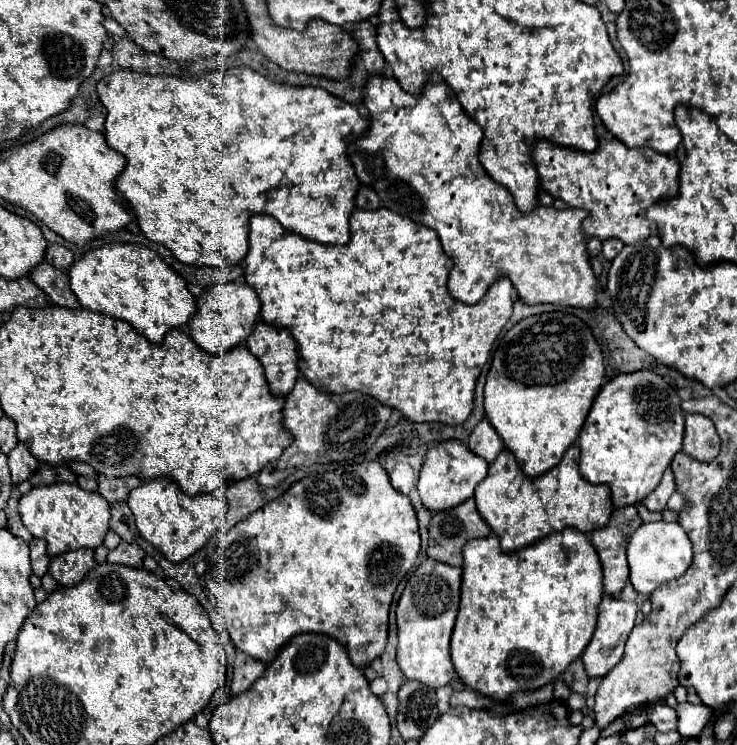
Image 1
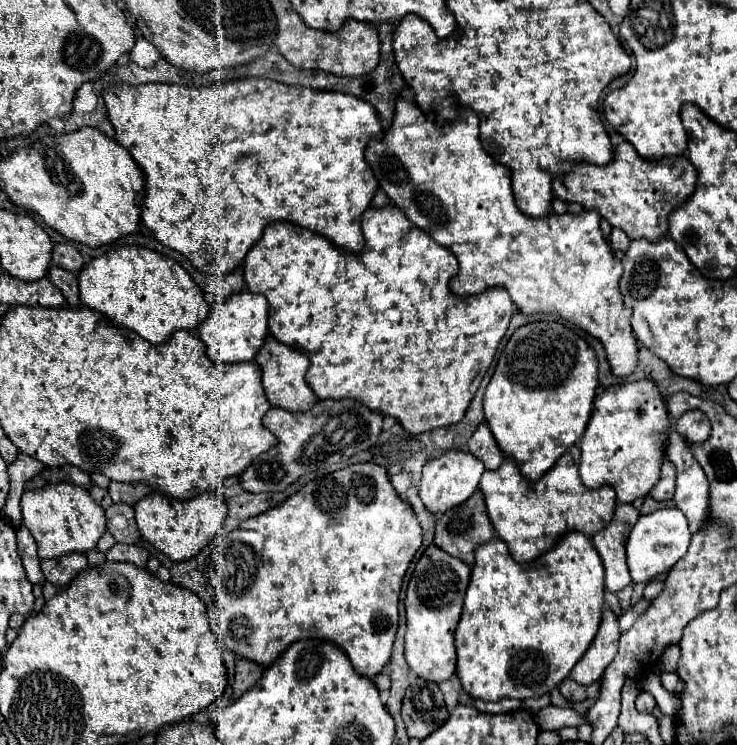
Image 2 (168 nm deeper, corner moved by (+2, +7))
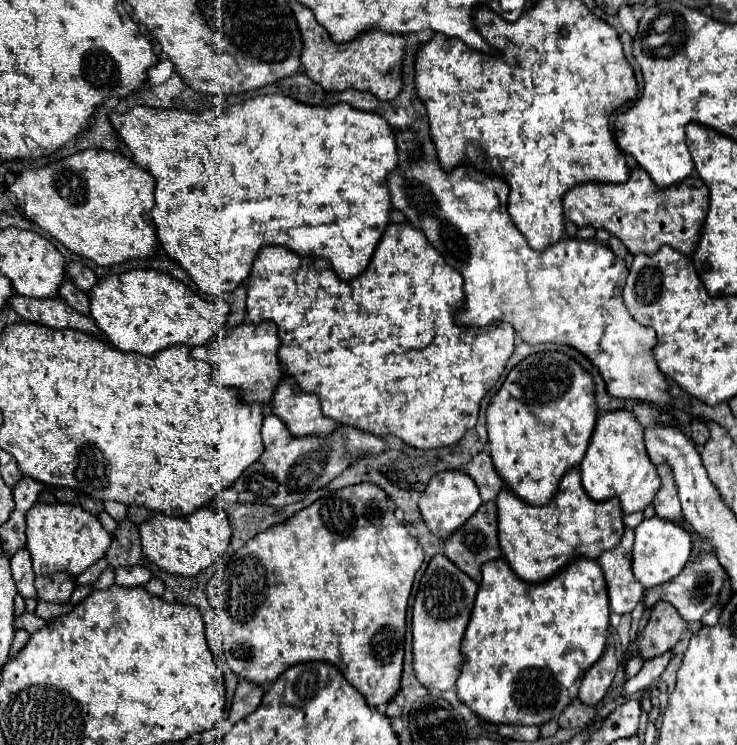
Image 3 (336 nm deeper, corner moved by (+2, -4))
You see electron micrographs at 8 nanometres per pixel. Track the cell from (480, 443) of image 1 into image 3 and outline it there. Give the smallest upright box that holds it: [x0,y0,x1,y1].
[465,452,503,502]

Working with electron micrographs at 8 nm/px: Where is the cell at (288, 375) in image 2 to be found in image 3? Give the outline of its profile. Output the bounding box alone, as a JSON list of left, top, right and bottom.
[271,376,339,436]

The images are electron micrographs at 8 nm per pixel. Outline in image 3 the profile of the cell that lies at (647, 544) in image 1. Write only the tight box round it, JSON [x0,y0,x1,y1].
[633,516,691,588]

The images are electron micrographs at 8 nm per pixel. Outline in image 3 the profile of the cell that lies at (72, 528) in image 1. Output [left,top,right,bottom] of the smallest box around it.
[27,502,111,576]

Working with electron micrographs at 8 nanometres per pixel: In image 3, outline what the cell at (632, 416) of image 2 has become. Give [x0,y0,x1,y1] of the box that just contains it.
[579,410,661,514]

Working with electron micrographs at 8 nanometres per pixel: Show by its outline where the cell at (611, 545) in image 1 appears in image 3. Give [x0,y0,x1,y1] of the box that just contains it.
[597,528,643,614]

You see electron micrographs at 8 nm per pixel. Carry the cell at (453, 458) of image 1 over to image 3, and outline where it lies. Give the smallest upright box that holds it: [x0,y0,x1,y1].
[419,470,481,540]

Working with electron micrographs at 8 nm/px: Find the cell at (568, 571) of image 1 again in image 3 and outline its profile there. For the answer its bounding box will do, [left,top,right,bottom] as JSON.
[457,558,609,726]

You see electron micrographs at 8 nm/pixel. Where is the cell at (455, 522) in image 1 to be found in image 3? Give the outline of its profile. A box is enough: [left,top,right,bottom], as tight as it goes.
[445,502,501,582]

